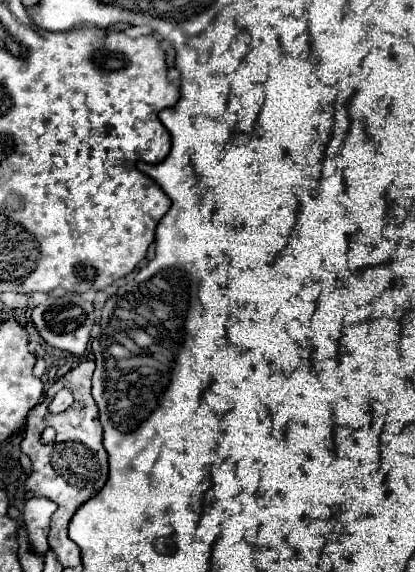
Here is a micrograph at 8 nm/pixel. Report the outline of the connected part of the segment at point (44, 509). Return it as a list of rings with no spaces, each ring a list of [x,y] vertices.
[[[29,498],[23,508],[23,522],[27,528],[29,544],[31,548],[43,556],[49,550],[47,544],[47,532],[49,532],[49,520],[51,514],[57,510],[57,504],[47,498]]]

